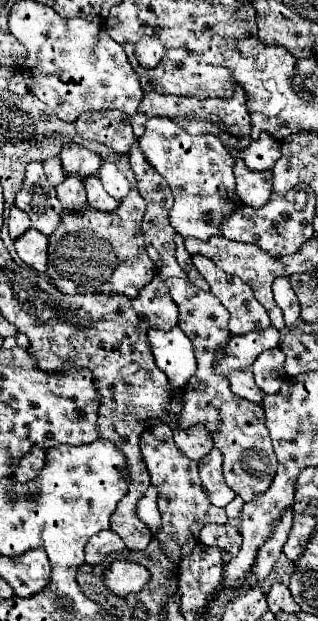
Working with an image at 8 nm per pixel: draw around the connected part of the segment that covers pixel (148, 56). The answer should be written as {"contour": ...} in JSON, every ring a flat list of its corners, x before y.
{"contour":[[143,37,141,44,137,44,137,56,139,56,139,62,155,68,163,56,163,44,153,37]]}

